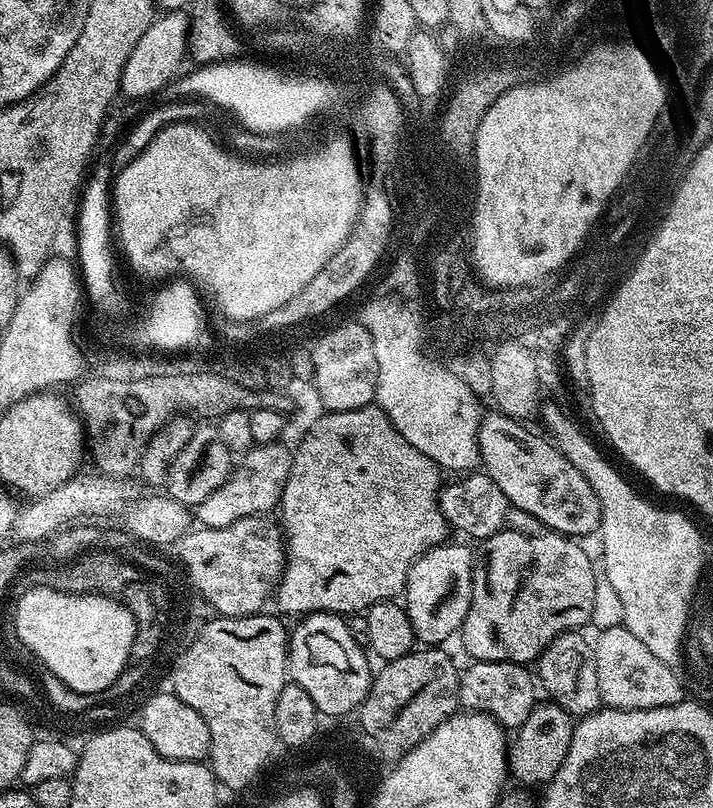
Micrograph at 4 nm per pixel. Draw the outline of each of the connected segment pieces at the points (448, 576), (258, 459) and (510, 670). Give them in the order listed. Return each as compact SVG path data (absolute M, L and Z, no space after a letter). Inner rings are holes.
M464 544L452 548L452 556L443 547L432 549L420 556L406 573L402 606L408 611L417 641L424 646L440 646L459 633L472 597L473 549Z
M284 442L270 444L256 444L239 457L238 463L233 467L228 480L222 482L212 494L207 494L204 501L195 505L194 520L202 528L221 528L230 526L230 522L238 522L238 518L262 516L272 511L279 505L280 495L286 486L286 478L290 478L293 449Z
M478 660L469 665L468 669L460 672L460 708L493 716L505 730L520 728L522 722L530 718L533 708L538 703L538 688L534 683L533 673L528 673L529 669L525 665L509 660Z

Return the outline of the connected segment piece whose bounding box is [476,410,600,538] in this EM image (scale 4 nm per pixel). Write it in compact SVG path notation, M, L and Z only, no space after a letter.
M492 410L489 416L485 415L477 430L477 446L480 450L480 464L489 478L498 482L498 490L506 494L509 505L518 510L526 510L534 518L540 520L545 529L558 532L569 538L584 538L597 531L600 527L600 503L596 497L594 486L586 482L586 478L572 463L567 460L551 439L543 440L535 436L521 421L505 416L499 410Z

